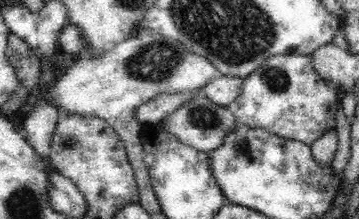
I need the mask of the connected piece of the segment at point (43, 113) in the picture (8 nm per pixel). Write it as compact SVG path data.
M39 100L35 104L35 108L28 113L27 118L20 119L27 131L25 138L31 143L33 149L45 158L45 161L51 161L50 142L61 114L53 104L45 102L45 100Z

